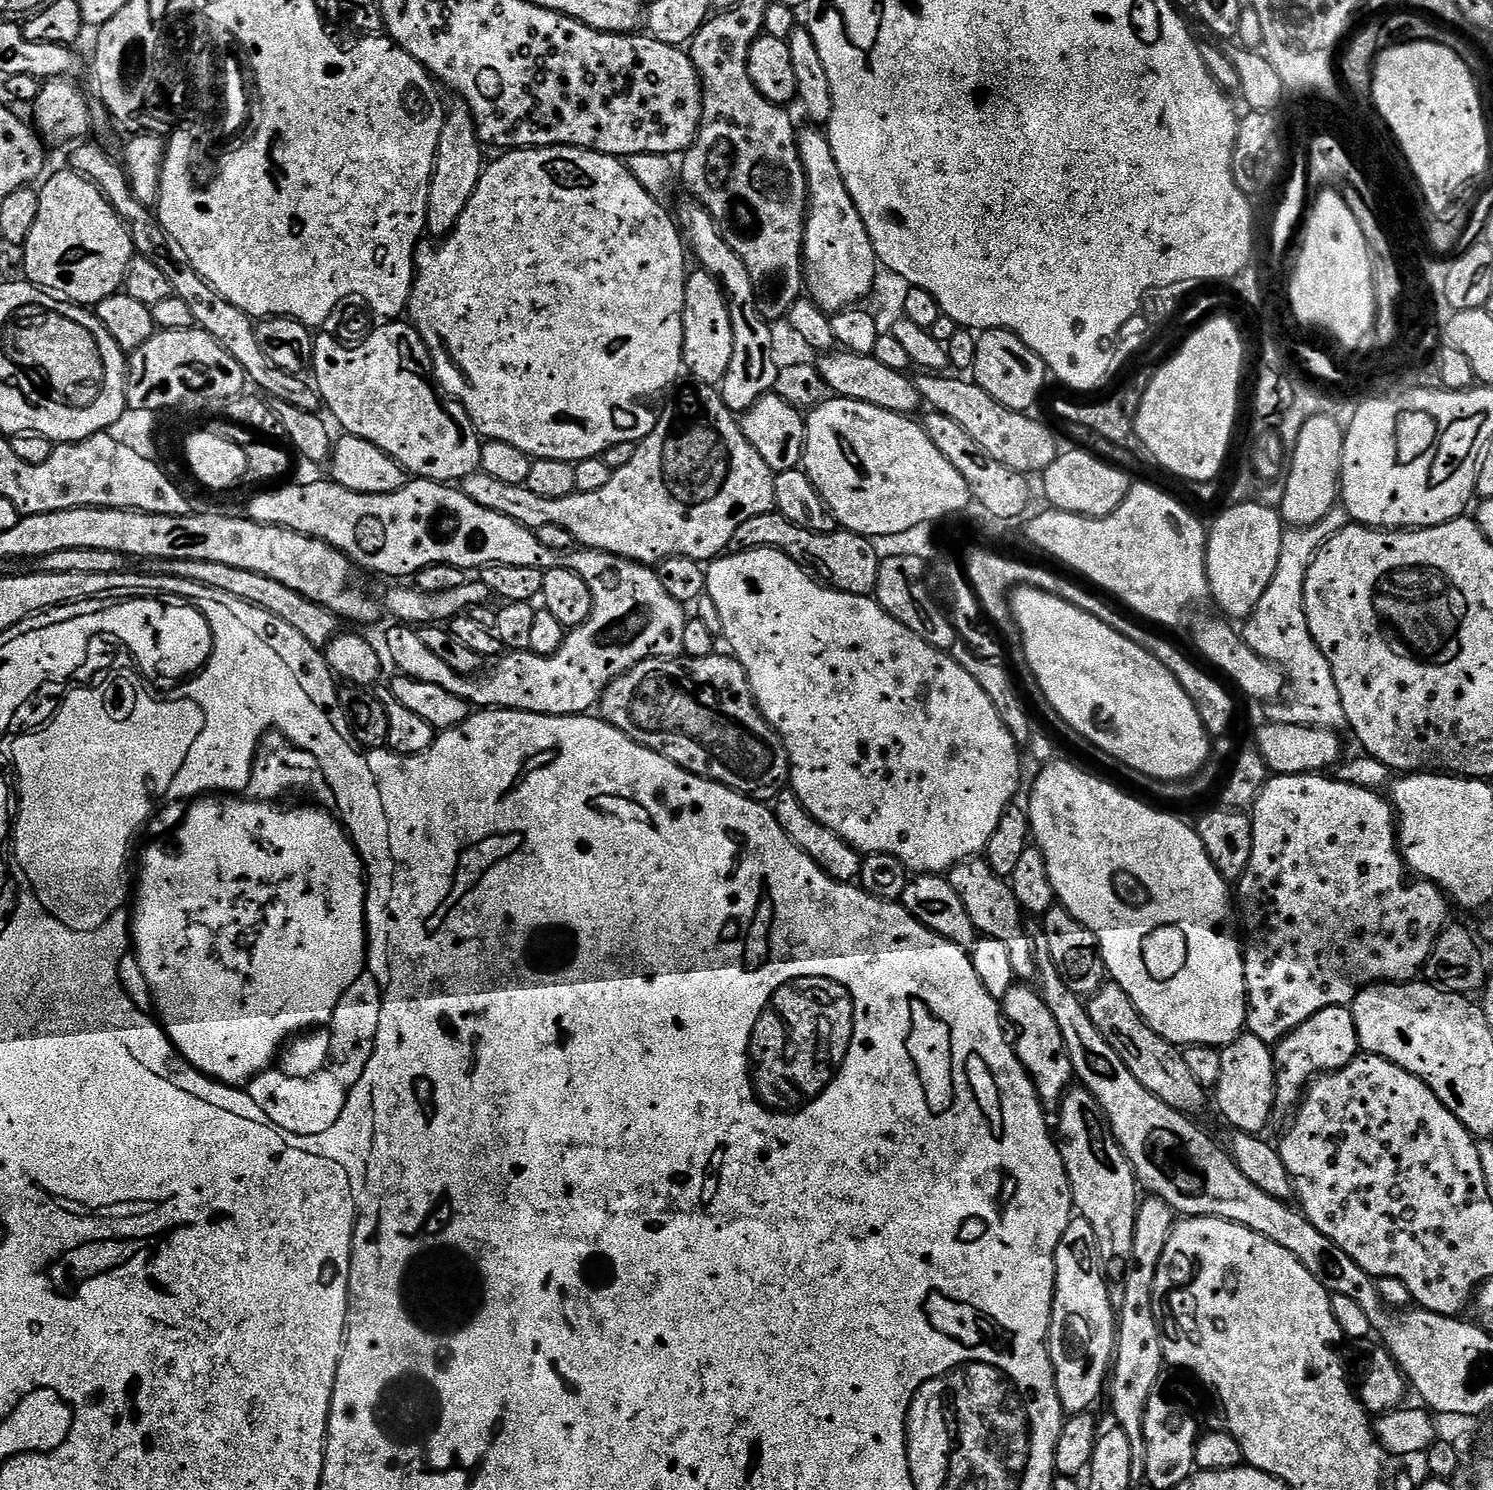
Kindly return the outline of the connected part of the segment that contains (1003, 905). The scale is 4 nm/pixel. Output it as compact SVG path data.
M973 858L956 864L946 874L950 886L954 886L954 894L962 898L962 906L966 906L966 914L970 914L970 922L974 922L980 936L998 938L1002 946L1010 954L1010 963L1014 965L1017 981L1024 982L1036 976L1036 951L1032 949L1031 935L1024 933L1025 913L1020 907L1018 898L1014 898L1011 883L1005 877L994 874L987 859Z

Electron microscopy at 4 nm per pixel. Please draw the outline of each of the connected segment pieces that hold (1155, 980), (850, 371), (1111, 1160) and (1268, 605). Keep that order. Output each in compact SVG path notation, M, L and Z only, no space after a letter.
M1060 759L1057 764L1046 765L1037 774L1036 781L1032 784L1032 793L1028 796L1028 804L1026 803L1030 836L1035 847L1040 849L1042 858L1046 858L1046 872L1050 874L1050 886L1054 886L1059 907L1065 908L1083 928L1094 934L1107 975L1122 990L1126 990L1144 1022L1162 1039L1177 1046L1205 1044L1217 1050L1232 1044L1245 1031L1249 1006L1242 940L1238 932L1236 937L1235 930L1228 928L1232 924L1232 912L1234 916L1234 896L1233 893L1232 896L1228 893L1229 881L1224 880L1214 862L1210 862L1210 854L1206 854L1206 846L1191 823L1183 824L1178 817L1171 816L1168 812L1159 812L1156 809L1159 807L1129 794L1123 787L1094 776L1067 759Z
M834 350L819 357L818 367L827 387L837 397L866 402L882 410L897 412L899 416L912 416L920 406L922 407L922 399L916 388L915 379L911 375L882 366L882 362L875 360L872 355L859 356L853 352Z
M1083 1086L1073 1087L1065 1092L1058 1111L1058 1147L1066 1178L1070 1182L1072 1207L1078 1213L1079 1219L1090 1222L1090 1230L1094 1230L1100 1268L1107 1282L1111 1308L1119 1312L1126 1298L1125 1275L1134 1250L1134 1226L1138 1207L1136 1175L1122 1146L1108 1127L1100 1104Z
M1337 506L1330 510L1330 514L1326 514L1326 518L1322 518L1322 522L1312 524L1309 528L1289 527L1282 538L1278 570L1274 570L1274 578L1270 578L1266 594L1258 598L1258 606L1252 615L1243 621L1242 635L1250 650L1254 650L1254 654L1258 654L1263 660L1275 664L1290 681L1291 687L1292 684L1296 687L1296 700L1285 699L1283 702L1267 705L1267 719L1273 724L1301 724L1307 728L1325 730L1348 728L1346 710L1342 710L1342 698L1338 694L1330 662L1326 662L1326 654L1318 650L1310 634L1310 626L1306 622L1304 587L1306 574L1316 555L1326 546L1326 542L1330 542L1330 538L1334 538L1334 534L1348 527L1349 523L1347 510Z

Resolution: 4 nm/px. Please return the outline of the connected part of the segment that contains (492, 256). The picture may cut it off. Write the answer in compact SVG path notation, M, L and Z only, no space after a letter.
M553 146L551 148L521 148L519 150L508 150L496 161L489 163L485 167L484 173L480 176L478 186L466 202L466 210L462 210L462 218L454 226L454 230L443 241L440 252L432 252L429 256L417 255L414 264L415 272L412 282L412 293L408 299L406 309L407 319L422 339L424 345L428 347L429 354L432 355L432 368L436 372L436 383L443 391L447 392L453 400L459 400L466 410L470 422L476 431L480 433L484 440L497 440L498 442L510 442L510 446L518 446L518 450L525 452L527 456L537 460L542 458L554 458L555 460L585 460L595 456L603 457L604 452L610 446L618 446L618 442L630 442L636 444L644 440L654 430L656 423L652 421L652 416L644 412L644 408L632 406L632 400L636 396L644 396L644 392L656 392L656 388L669 388L681 379L685 371L684 366L684 281L686 279L686 267L684 268L684 252L686 253L686 240L678 227L677 221L670 213L664 209L665 205L642 187L634 178L634 174L628 169L627 163L623 159L607 156L601 152L592 152L588 148L569 148L567 146Z

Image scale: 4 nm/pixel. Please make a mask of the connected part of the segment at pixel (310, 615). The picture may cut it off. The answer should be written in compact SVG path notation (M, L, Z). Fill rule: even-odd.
M169 560L166 564L171 575L189 580L195 584L206 586L210 590L222 590L222 594L230 594L242 602L250 602L270 614L274 618L282 618L286 626L294 626L310 646L325 649L327 644L341 631L342 621L326 606L318 602L310 602L298 590L290 590L290 586L282 586L282 582L274 582L274 578L266 578L266 574L254 574L254 570L238 570L238 566L222 566L222 562L194 562L193 560Z

